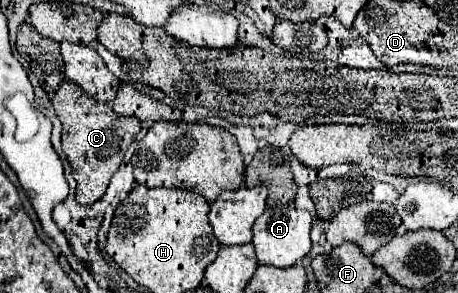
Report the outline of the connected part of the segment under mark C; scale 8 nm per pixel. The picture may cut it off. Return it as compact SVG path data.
M63 81L59 85L51 103L63 123L61 143L71 163L73 177L77 181L77 201L81 205L91 205L103 197L111 175L117 171L117 167L123 161L127 147L141 131L141 123L135 117L117 115L111 103L95 101L79 85L71 81Z

